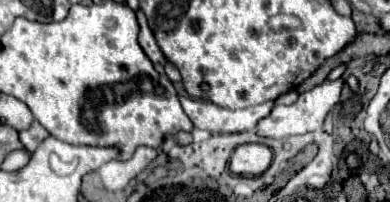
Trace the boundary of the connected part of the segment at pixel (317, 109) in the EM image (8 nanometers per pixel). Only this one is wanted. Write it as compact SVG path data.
M326 80L320 86L300 94L300 98L290 104L290 106L274 106L274 110L270 112L270 118L262 118L262 122L256 124L256 134L264 136L264 138L286 138L292 134L306 134L306 132L314 132L322 126L326 114L330 112L330 108L340 100L340 90L342 90L344 80Z

